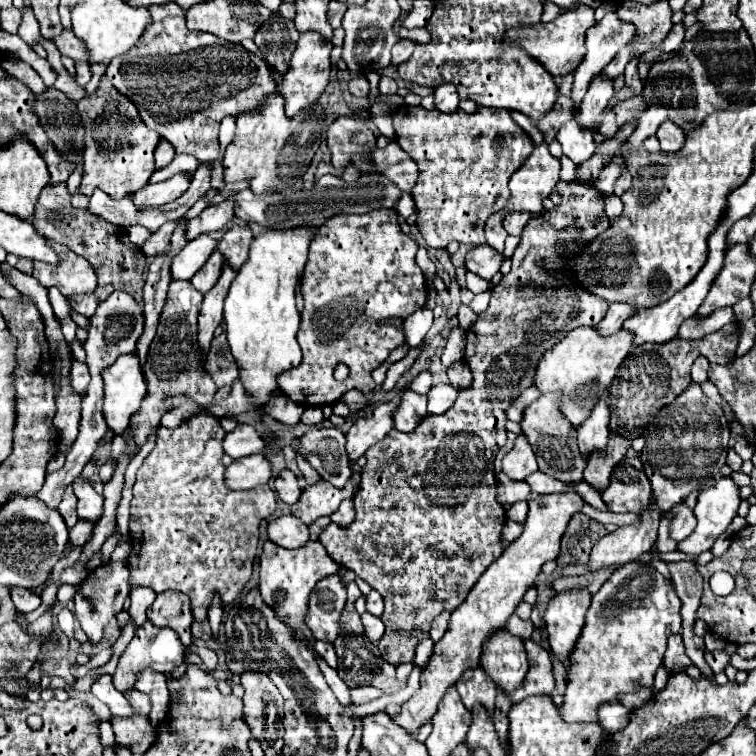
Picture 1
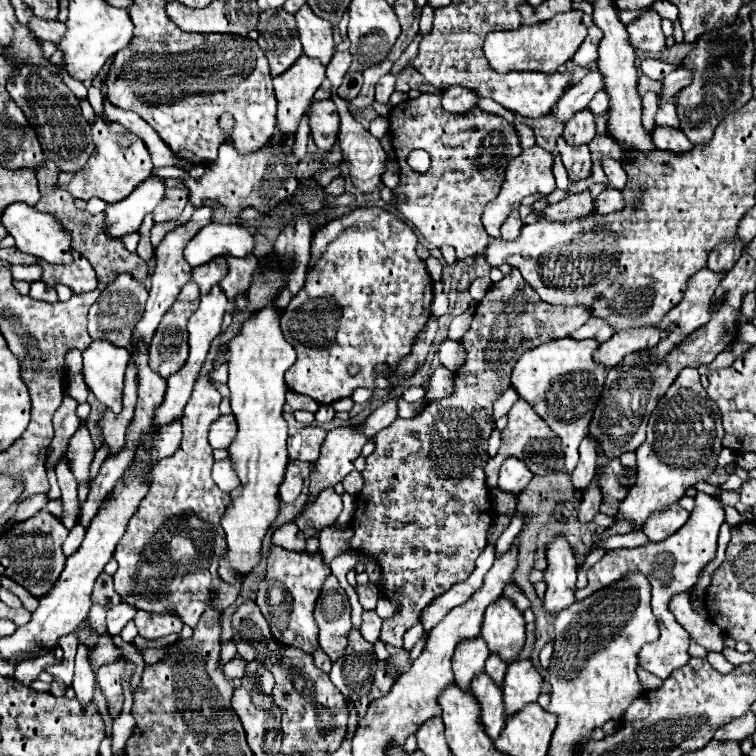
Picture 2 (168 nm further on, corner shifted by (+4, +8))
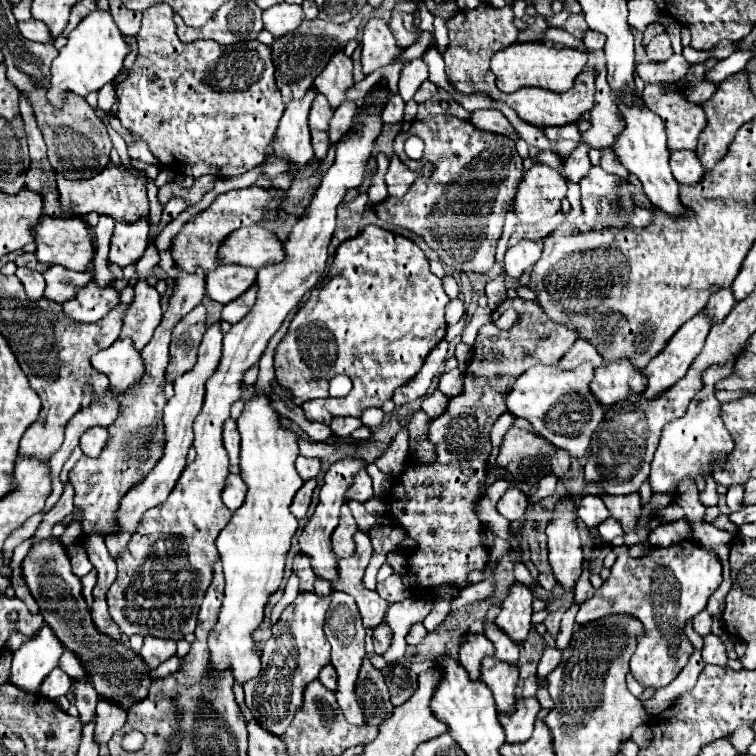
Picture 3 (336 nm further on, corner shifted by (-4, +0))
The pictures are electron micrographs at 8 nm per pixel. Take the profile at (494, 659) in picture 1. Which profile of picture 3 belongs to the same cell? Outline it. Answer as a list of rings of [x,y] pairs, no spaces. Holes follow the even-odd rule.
[[[515,582],[507,598],[501,602],[501,612],[495,622],[517,644],[521,644],[531,630],[531,602],[533,592],[527,584],[521,582]]]

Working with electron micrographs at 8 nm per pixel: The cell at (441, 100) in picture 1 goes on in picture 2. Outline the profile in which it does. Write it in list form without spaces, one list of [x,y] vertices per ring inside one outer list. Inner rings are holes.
[[[449,86],[441,92],[443,108],[447,112],[467,112],[477,106],[477,94],[463,86]]]

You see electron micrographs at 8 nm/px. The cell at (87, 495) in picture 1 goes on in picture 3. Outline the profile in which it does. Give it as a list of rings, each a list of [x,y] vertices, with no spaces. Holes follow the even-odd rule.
[[[95,426],[89,428],[83,436],[81,436],[81,450],[85,456],[99,456],[99,452],[103,450],[103,444],[107,442],[107,428],[103,426]]]

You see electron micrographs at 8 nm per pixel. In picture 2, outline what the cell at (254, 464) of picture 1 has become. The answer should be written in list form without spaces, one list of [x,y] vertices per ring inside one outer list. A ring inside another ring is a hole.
[[[229,456],[225,460],[219,460],[213,464],[213,480],[223,492],[231,492],[239,486],[239,480],[235,476],[235,470],[233,470]]]

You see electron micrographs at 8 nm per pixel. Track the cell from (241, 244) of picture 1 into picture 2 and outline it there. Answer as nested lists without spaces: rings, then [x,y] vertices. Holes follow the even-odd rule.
[[[225,256],[227,260],[227,276],[221,280],[221,288],[225,290],[227,298],[235,298],[239,292],[247,290],[251,286],[251,276],[257,268],[257,256],[245,256],[245,258],[233,258]]]

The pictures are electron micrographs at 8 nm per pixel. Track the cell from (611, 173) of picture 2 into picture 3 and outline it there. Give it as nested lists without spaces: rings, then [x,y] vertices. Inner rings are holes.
[[[593,148],[589,150],[589,158],[593,166],[599,166],[603,170],[624,177],[628,174],[627,169],[619,162],[612,148]]]

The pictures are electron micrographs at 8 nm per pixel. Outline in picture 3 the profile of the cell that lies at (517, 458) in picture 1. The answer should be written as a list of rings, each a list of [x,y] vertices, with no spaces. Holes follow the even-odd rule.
[[[509,488],[505,494],[503,494],[503,498],[499,500],[499,504],[497,504],[497,512],[503,516],[503,518],[507,518],[509,522],[513,522],[513,520],[521,520],[523,518],[523,514],[525,514],[525,510],[527,510],[527,496],[525,494],[521,494],[517,488]]]

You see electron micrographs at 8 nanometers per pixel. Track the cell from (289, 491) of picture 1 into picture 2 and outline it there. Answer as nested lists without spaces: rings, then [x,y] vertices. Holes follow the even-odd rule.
[[[295,464],[287,466],[287,476],[283,478],[283,484],[279,486],[279,496],[283,502],[293,502],[303,488],[303,478],[299,474],[299,468]]]

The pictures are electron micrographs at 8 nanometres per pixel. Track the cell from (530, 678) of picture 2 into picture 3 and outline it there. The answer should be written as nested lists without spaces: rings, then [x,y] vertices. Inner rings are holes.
[[[535,698],[519,700],[515,704],[515,712],[511,716],[497,716],[499,724],[503,726],[507,734],[509,744],[519,744],[531,738],[533,732],[533,722],[537,718],[537,712],[541,710],[539,702]]]

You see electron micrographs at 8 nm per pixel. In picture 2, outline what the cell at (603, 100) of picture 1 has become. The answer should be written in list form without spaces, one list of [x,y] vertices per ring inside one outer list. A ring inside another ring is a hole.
[[[583,108],[583,112],[575,112],[575,116],[565,124],[563,138],[573,144],[587,144],[595,136],[595,116],[589,108]]]

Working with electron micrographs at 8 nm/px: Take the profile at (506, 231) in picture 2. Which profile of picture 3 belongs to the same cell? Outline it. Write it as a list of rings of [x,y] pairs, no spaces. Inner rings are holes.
[[[521,240],[505,254],[505,270],[511,278],[521,278],[541,256],[541,244],[533,240]]]

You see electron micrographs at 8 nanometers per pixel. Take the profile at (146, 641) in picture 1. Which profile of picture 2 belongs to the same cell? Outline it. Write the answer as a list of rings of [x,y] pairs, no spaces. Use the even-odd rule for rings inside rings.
[[[119,658],[115,662],[103,664],[97,670],[97,686],[103,690],[107,702],[109,702],[109,712],[113,716],[117,716],[123,708],[123,686],[121,686],[121,678],[125,672],[127,660]]]

